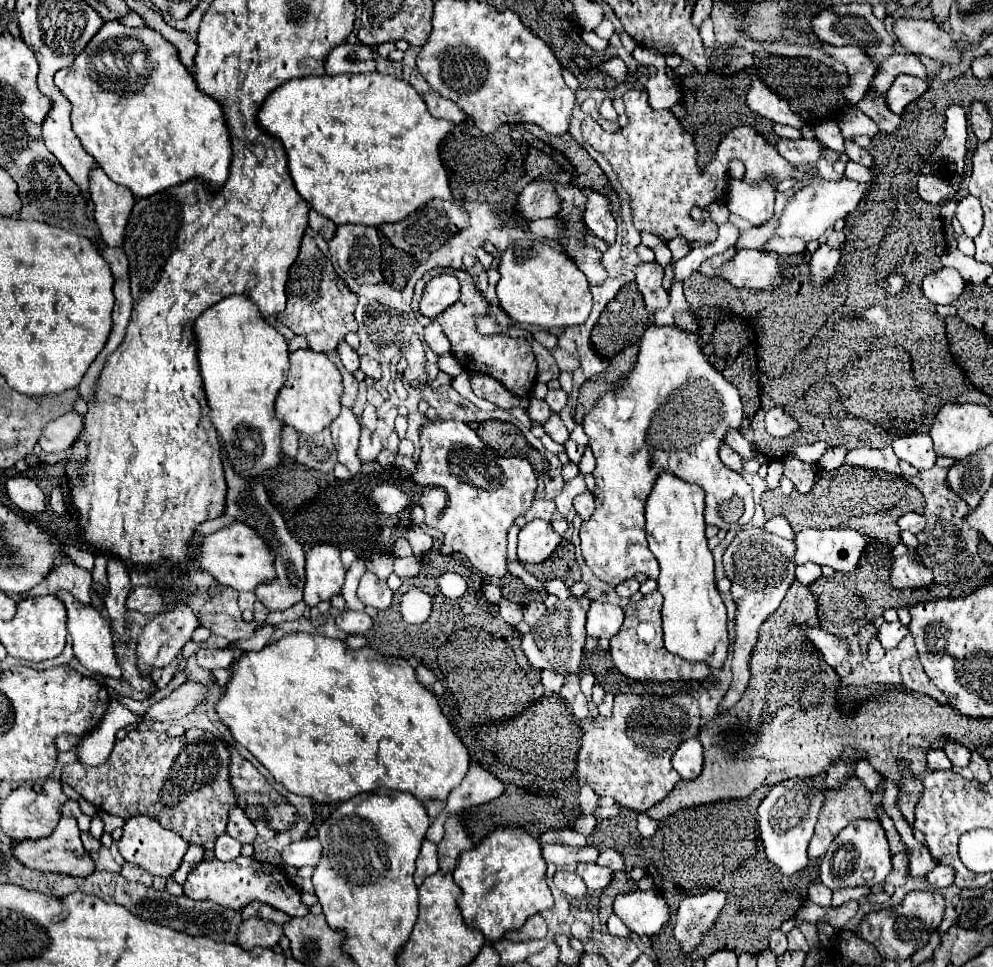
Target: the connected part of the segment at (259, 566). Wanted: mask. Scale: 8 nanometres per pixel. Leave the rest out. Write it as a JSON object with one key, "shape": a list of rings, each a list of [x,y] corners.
{"shape":[[[233,522],[229,526],[223,526],[215,534],[209,534],[203,538],[201,544],[193,548],[195,564],[203,570],[207,570],[219,584],[235,588],[235,590],[255,590],[257,584],[271,580],[275,576],[271,568],[271,550],[267,550],[267,544],[243,522]]]}

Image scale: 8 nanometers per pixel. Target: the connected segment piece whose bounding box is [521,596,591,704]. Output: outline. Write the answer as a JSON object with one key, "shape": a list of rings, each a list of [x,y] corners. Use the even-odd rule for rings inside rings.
{"shape":[[[571,596],[571,598],[563,600],[563,602],[557,602],[555,608],[553,608],[553,612],[547,610],[547,614],[535,624],[535,638],[531,638],[531,644],[523,644],[523,640],[521,640],[521,650],[525,652],[525,656],[529,658],[529,662],[531,662],[533,668],[539,670],[555,670],[555,672],[567,676],[567,684],[564,684],[561,689],[560,696],[568,704],[573,703],[575,695],[581,691],[580,677],[578,674],[581,668],[581,662],[583,662],[583,644],[585,644],[585,638],[587,638],[585,636],[585,614],[589,610],[589,604],[591,604],[591,600],[585,598],[585,596],[579,596],[579,598],[577,596]]]}

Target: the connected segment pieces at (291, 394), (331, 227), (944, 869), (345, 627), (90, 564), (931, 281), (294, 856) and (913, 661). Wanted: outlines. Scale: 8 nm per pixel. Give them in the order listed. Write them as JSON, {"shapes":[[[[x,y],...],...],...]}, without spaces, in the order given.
{"shapes":[[[[311,348],[295,350],[291,354],[291,370],[287,382],[283,384],[275,400],[275,416],[283,424],[293,426],[297,432],[317,434],[339,416],[341,392],[343,392],[341,374],[325,354],[313,352]]],[[[309,210],[309,226],[311,226],[319,236],[323,236],[327,242],[333,238],[335,228],[337,228],[329,218],[317,214],[315,210]]],[[[937,864],[931,874],[927,874],[927,882],[935,888],[947,888],[955,882],[955,870],[951,870],[949,866],[941,866]]],[[[347,610],[341,616],[337,616],[335,622],[337,622],[337,628],[345,634],[365,634],[373,628],[373,618],[369,614],[353,612],[353,610]]],[[[66,545],[65,553],[69,555],[72,562],[77,564],[79,567],[92,571],[94,567],[94,554],[89,550],[78,549],[75,545]]],[[[941,268],[923,278],[921,290],[933,304],[951,304],[963,294],[965,280],[955,268]]],[[[303,838],[299,842],[291,842],[289,846],[285,846],[281,856],[289,866],[295,866],[295,868],[317,866],[321,858],[321,846],[317,838]]],[[[917,656],[913,658],[907,658],[901,662],[901,680],[903,680],[903,686],[913,690],[913,692],[921,692],[921,694],[927,694],[931,698],[935,698],[937,702],[941,704],[947,704],[947,696],[933,686],[933,682],[927,678],[923,666],[921,666],[921,660]]]]}

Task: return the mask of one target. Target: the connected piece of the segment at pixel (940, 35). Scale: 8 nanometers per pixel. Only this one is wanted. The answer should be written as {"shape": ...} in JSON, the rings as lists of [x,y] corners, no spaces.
{"shape":[[[909,16],[895,18],[893,34],[905,50],[917,56],[931,56],[943,64],[957,64],[961,60],[961,54],[955,48],[951,36],[931,20]]]}

